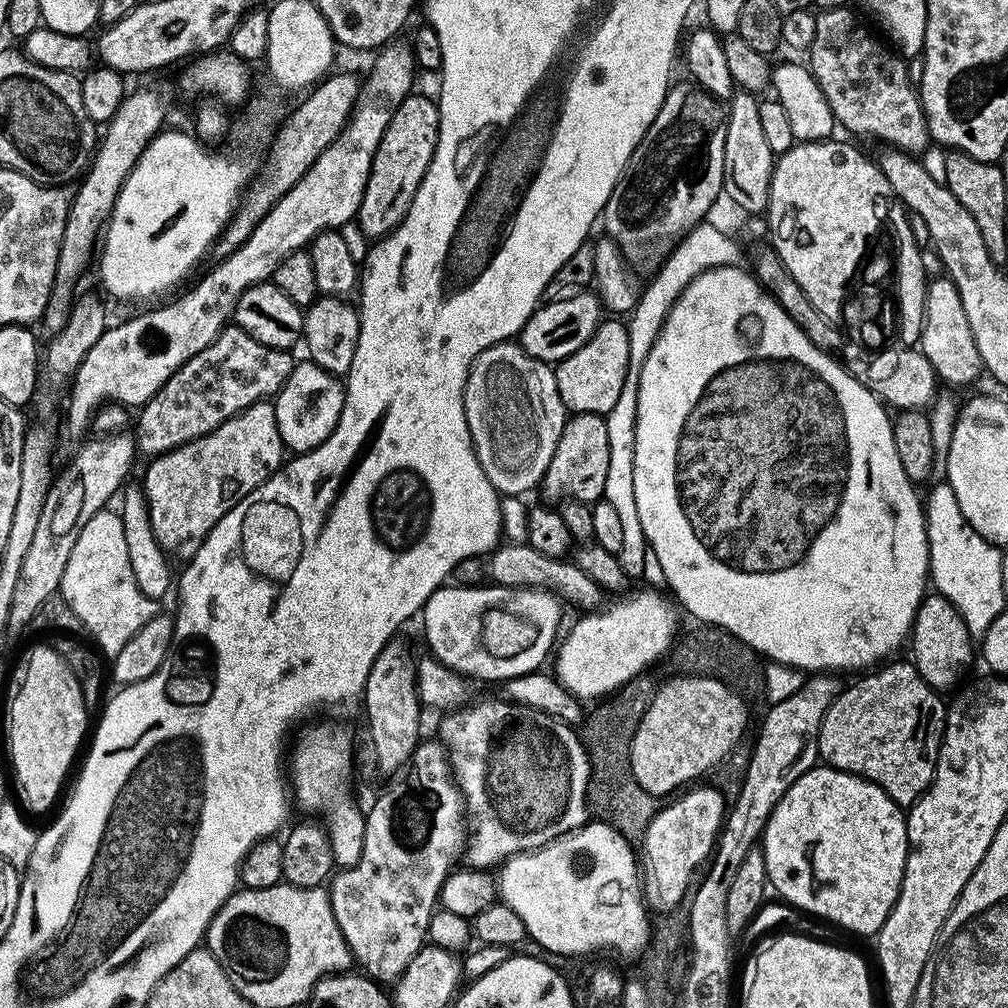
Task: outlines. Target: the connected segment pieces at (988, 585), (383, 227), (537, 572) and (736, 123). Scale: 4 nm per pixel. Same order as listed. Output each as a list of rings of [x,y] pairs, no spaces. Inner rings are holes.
[[[933,483],[926,496],[924,507],[924,525],[928,527],[928,566],[930,580],[935,591],[952,603],[965,620],[965,626],[972,634],[983,634],[1005,611],[1002,586],[1002,562],[1005,557],[997,545],[986,542],[962,514],[958,498],[948,483]]]
[[[409,94],[393,112],[382,142],[376,151],[376,157],[362,194],[358,225],[371,238],[383,238],[393,232],[404,221],[412,195],[418,190],[422,178],[432,161],[436,149],[436,139],[440,129],[440,110],[424,96]]]
[[[504,542],[491,553],[492,561],[486,564],[486,572],[493,576],[497,585],[506,588],[538,588],[556,593],[561,601],[581,604],[584,610],[596,610],[606,597],[606,592],[593,578],[588,577],[571,559],[547,557],[527,542],[516,544]]]
[[[737,91],[729,101],[726,115],[726,158],[725,163],[725,195],[747,215],[761,215],[767,211],[769,186],[772,173],[775,171],[776,154],[770,150],[763,136],[762,122],[759,121],[759,101],[753,93]]]

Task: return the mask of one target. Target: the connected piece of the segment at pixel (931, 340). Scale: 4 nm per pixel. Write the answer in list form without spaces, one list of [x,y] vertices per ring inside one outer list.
[[[941,278],[927,285],[924,294],[924,323],[920,330],[918,347],[925,358],[932,363],[932,369],[943,383],[945,380],[948,384],[972,384],[979,378],[980,372],[982,376],[980,355],[978,346],[974,342],[974,334],[970,334],[970,322],[966,322],[966,314],[960,305],[958,290],[947,278]]]

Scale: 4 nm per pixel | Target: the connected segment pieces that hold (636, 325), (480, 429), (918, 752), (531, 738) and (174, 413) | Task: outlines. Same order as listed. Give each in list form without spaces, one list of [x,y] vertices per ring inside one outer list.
[[[704,220],[691,229],[669,252],[667,259],[651,277],[652,282],[641,291],[640,300],[632,309],[628,321],[628,366],[626,381],[622,384],[622,394],[618,402],[606,413],[606,435],[610,437],[610,474],[606,474],[606,490],[603,499],[614,506],[618,519],[622,521],[622,550],[619,561],[628,578],[640,578],[643,574],[648,540],[638,522],[638,502],[634,486],[634,442],[636,441],[636,395],[641,380],[642,366],[660,336],[660,330],[668,317],[672,304],[676,301],[698,274],[712,267],[733,267],[742,261],[742,252],[737,242],[716,225]]]
[[[516,342],[490,346],[468,368],[464,409],[476,457],[497,492],[523,497],[543,481],[566,419],[553,365],[535,360]]]
[[[911,661],[893,662],[861,675],[857,684],[849,683],[837,694],[822,718],[819,759],[829,768],[876,784],[907,810],[932,784],[944,737],[946,704]]]
[[[507,698],[465,703],[449,711],[440,724],[438,739],[448,750],[454,779],[464,795],[470,831],[466,836],[466,860],[473,869],[488,870],[520,852],[532,852],[567,832],[589,823],[592,761],[573,725],[530,705]]]
[[[225,326],[224,329],[218,334],[216,338],[204,350],[198,354],[194,354],[194,358],[190,358],[190,362],[186,362],[181,366],[173,376],[165,382],[163,386],[158,390],[158,394],[154,394],[154,398],[150,398],[140,409],[138,415],[135,417],[134,428],[136,424],[136,432],[134,431],[134,439],[136,442],[136,451],[141,457],[144,458],[155,458],[161,456],[163,452],[169,452],[174,450],[178,446],[188,444],[191,440],[196,440],[200,436],[210,434],[214,429],[226,422],[230,418],[236,416],[242,410],[246,410],[251,404],[257,404],[260,400],[268,400],[269,398],[275,397],[276,393],[279,392],[281,386],[288,380],[288,375],[291,374],[294,367],[294,359],[292,360],[293,353],[291,351],[282,348],[271,348],[266,346],[262,342],[258,342],[254,338],[250,338],[250,334],[246,334],[246,330],[235,326]]]

